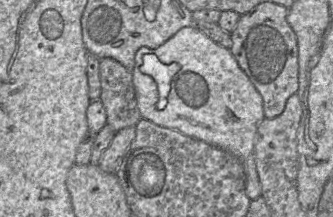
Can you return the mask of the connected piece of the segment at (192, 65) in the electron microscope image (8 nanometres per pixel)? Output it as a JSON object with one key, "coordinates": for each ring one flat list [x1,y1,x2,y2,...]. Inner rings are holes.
{"coordinates":[[192,24,158,48,139,48,131,73,142,118,234,154,244,166,248,198,261,196,254,145,257,127,265,119,263,100,230,49,217,44]]}

